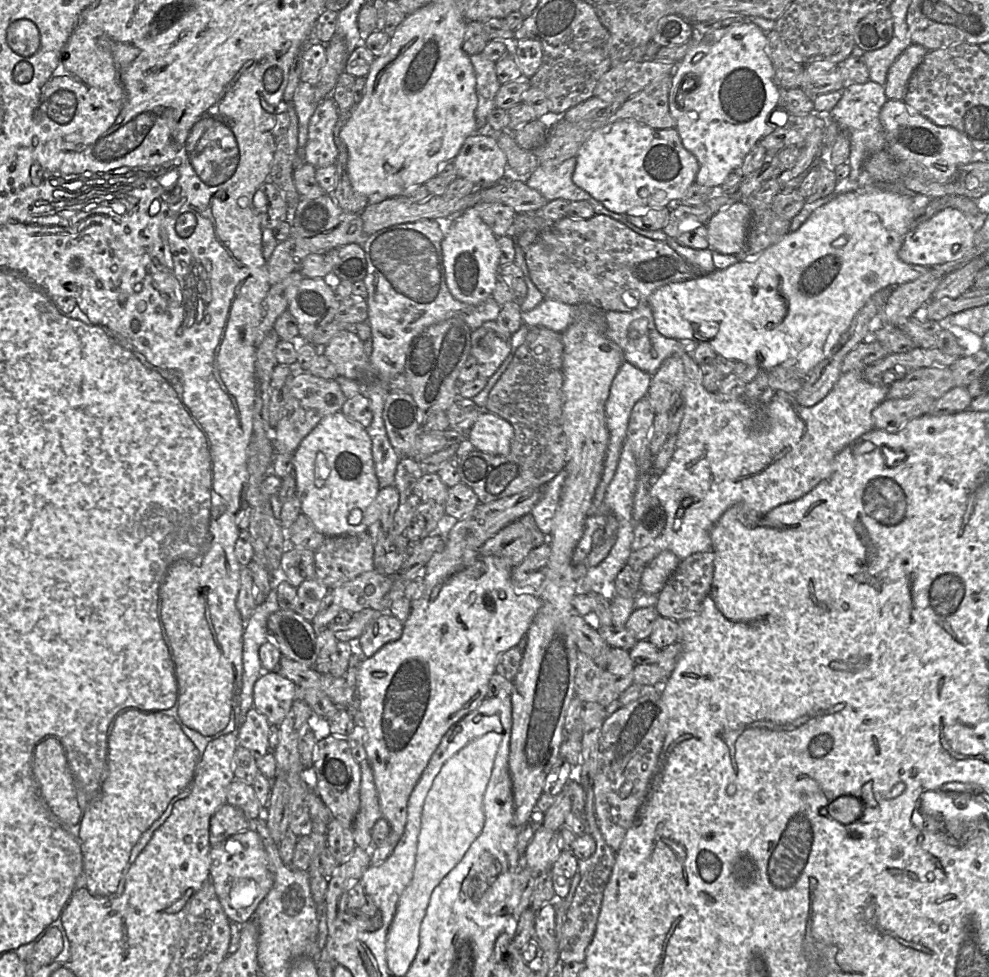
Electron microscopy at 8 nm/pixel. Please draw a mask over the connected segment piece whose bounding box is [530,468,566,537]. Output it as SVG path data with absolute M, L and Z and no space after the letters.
M563 468L552 480L542 487L540 500L531 510L531 515L543 535L549 537L552 531L553 519L560 500L566 471Z

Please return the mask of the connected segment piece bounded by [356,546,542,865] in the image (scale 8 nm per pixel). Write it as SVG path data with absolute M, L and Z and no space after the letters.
M444 546L443 549L433 554L422 571L421 575L425 583L425 592L419 600L411 603L411 611L407 620L403 623L403 633L400 639L383 645L373 656L364 658L359 665L356 676L356 691L359 698L359 722L357 724L362 724L366 729L364 747L367 761L373 771L382 818L386 819L391 827L387 843L379 847L373 846L371 849L370 865L379 865L384 862L396 847L405 830L409 797L443 736L454 724L474 711L487 697L488 682L495 673L498 659L507 650L518 646L519 641L527 635L528 629L542 605L540 597L529 593L517 592L511 578L512 569L500 557L484 556L479 550L466 549L465 547Z

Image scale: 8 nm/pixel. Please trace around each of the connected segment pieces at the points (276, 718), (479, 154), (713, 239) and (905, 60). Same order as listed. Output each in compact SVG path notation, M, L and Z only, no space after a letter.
M263 671L254 685L253 707L267 718L270 725L279 726L291 709L296 687L291 680L276 671Z
M476 132L464 141L453 160L458 177L463 177L477 186L490 186L507 176L508 164L505 152L498 145L494 135L489 132Z
M741 200L713 214L706 226L709 249L722 254L739 254L745 245L752 208Z
M913 43L893 62L884 85L889 100L905 98L909 80L927 52L928 50L924 46Z

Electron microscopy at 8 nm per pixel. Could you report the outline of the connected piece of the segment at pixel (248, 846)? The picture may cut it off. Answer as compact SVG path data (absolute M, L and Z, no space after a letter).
M254 827L236 833L210 848L210 880L230 922L244 924L253 919L256 908L273 885L267 853Z

